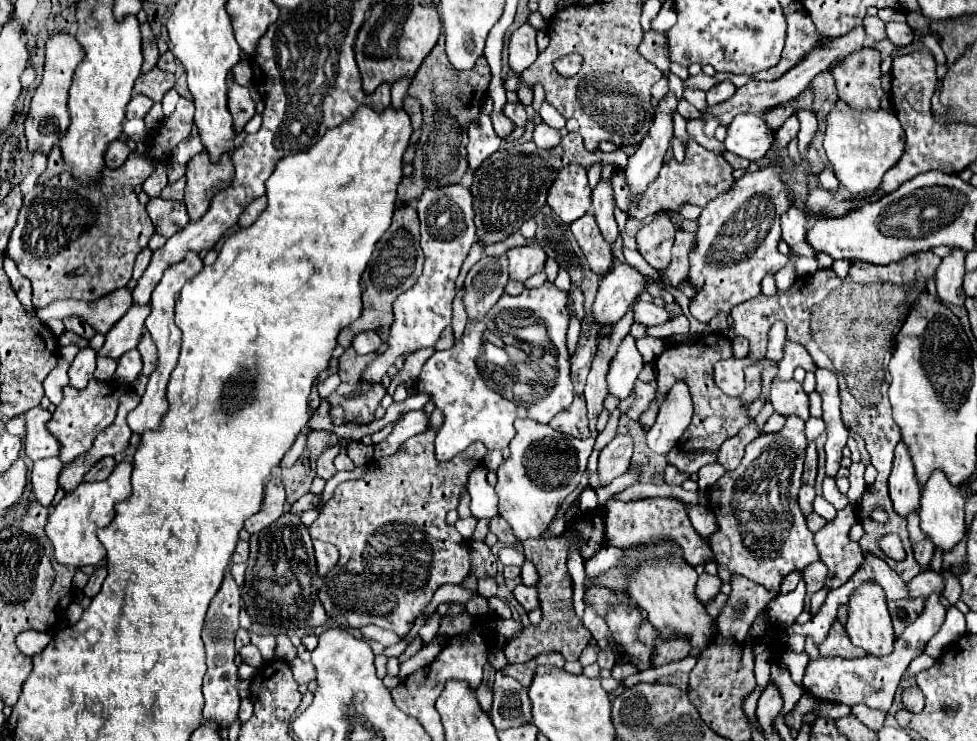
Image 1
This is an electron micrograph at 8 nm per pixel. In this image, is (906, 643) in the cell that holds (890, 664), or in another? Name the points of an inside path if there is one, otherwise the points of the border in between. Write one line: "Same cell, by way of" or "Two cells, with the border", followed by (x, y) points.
Same cell, by way of (898, 651)

